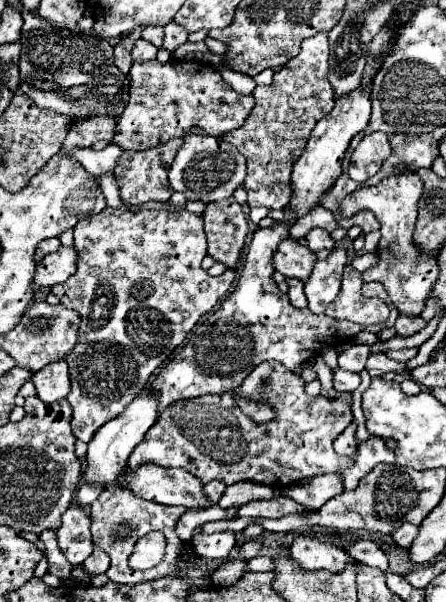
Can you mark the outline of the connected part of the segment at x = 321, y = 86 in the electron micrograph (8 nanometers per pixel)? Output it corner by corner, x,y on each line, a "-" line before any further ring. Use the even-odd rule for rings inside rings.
317,33
313,39
305,39
301,45
301,53
273,75
271,85
255,87
255,107
245,125
223,135
223,139
235,145
239,153
247,159
247,177
243,187
249,193
249,207
287,207
291,195
291,165
301,157
301,151
305,149
315,123
323,119
335,105
333,89
327,81
327,57
329,43
325,33

